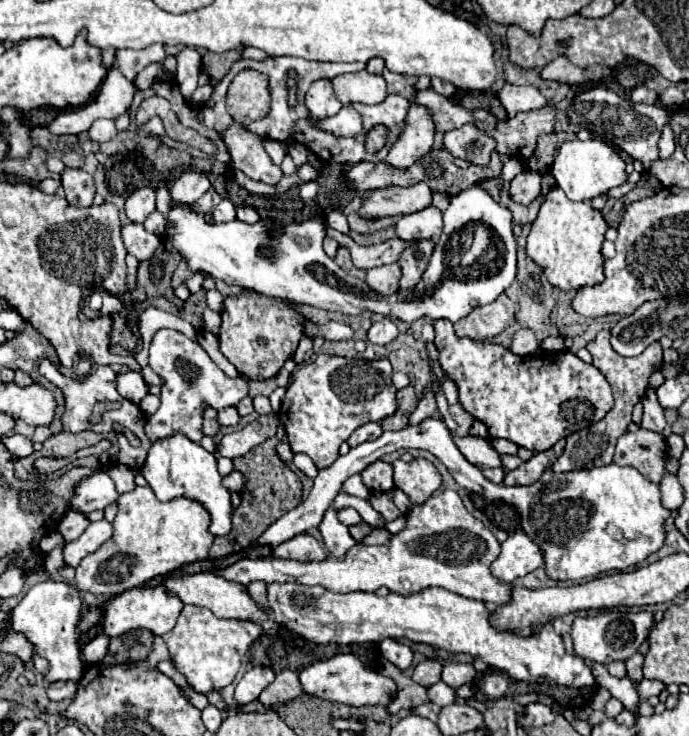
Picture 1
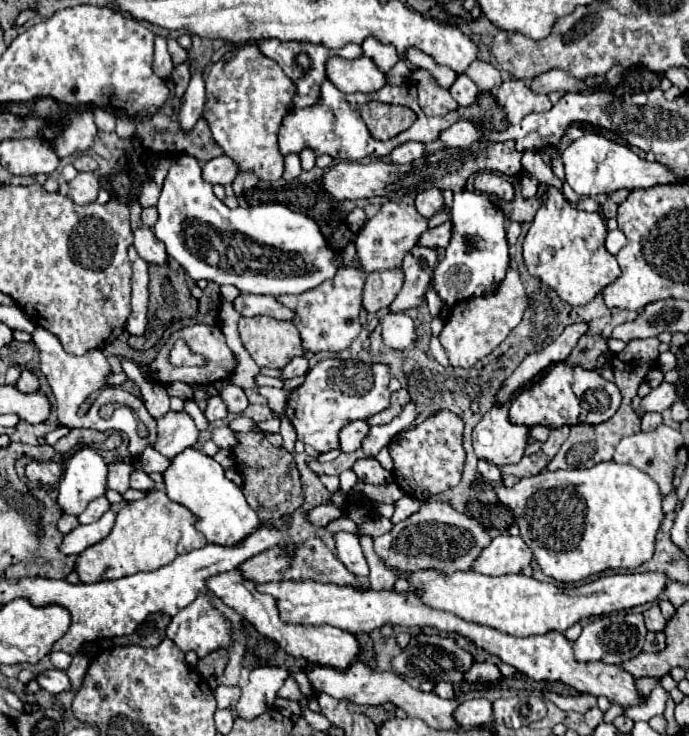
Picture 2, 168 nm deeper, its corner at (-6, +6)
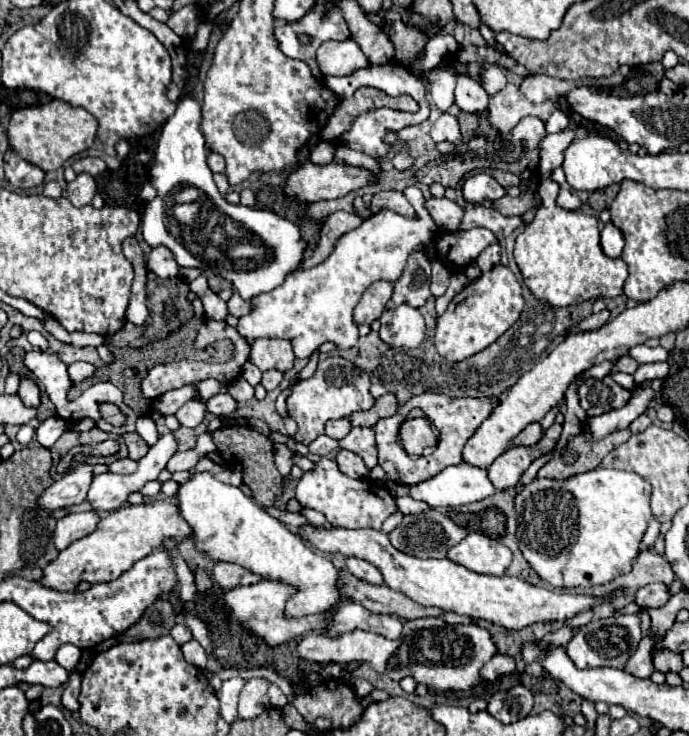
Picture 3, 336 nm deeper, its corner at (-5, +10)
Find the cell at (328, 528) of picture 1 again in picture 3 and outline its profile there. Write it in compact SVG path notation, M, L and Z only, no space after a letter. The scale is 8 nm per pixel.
M346 558L346 568L352 576L356 576L358 580L364 580L368 584L376 584L376 586L382 586L384 580L382 580L382 574L376 566L372 566L370 562L366 560L360 560L360 558Z

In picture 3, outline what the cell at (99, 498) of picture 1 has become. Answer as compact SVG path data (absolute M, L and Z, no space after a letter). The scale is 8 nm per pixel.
M80 462L76 470L70 470L58 482L48 486L40 494L36 504L44 512L52 512L56 508L68 508L72 504L80 504L86 498L90 482L92 482L92 464Z

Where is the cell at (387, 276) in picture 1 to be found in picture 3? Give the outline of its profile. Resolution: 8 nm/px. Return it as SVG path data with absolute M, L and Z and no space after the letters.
M374 282L360 298L358 306L354 308L354 322L360 326L360 324L372 324L374 320L378 320L390 298L392 298L392 284Z

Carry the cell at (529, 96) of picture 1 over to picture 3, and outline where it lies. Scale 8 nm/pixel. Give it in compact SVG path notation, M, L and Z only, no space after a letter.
M508 84L504 90L490 96L488 122L490 122L490 126L494 126L500 132L502 138L506 138L506 134L522 118L536 116L542 122L546 122L554 110L556 110L554 102L542 102L542 104L534 106L534 104L526 102L526 98L522 98L522 92L518 90L518 86Z

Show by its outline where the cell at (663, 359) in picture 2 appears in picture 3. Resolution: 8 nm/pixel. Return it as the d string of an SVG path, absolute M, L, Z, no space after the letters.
M654 362L654 364L642 364L638 366L638 370L634 372L634 380L640 384L644 380L656 380L656 378L666 377L669 373L670 366L666 362Z

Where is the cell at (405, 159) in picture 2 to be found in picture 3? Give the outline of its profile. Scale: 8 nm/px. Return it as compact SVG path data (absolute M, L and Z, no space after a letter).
M400 150L400 152L396 152L396 156L392 158L392 164L394 164L394 168L396 170L408 170L410 166L412 166L412 162L414 162L414 158L406 152L406 150Z

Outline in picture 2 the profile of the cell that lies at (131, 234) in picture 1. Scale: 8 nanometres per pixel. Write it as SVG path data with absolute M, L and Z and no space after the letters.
M141 226L141 228L137 228L133 234L135 234L135 248L137 248L139 256L141 256L145 262L165 264L165 260L167 260L165 246L163 246L163 242L159 242L159 240L155 238L155 234L153 234L151 228Z

